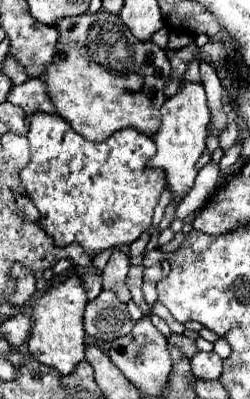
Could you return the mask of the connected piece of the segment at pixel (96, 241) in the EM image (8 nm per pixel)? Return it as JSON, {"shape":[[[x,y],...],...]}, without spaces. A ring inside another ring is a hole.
{"shape":[[[31,114],[27,116],[27,122],[31,126],[27,134],[31,160],[19,178],[25,186],[25,194],[41,214],[39,226],[57,246],[77,242],[87,250],[87,254],[97,256],[103,250],[135,242],[151,226],[153,208],[165,190],[165,172],[157,172],[157,168],[147,166],[147,160],[151,160],[157,150],[151,136],[125,128],[103,142],[87,142],[57,114]]]}

